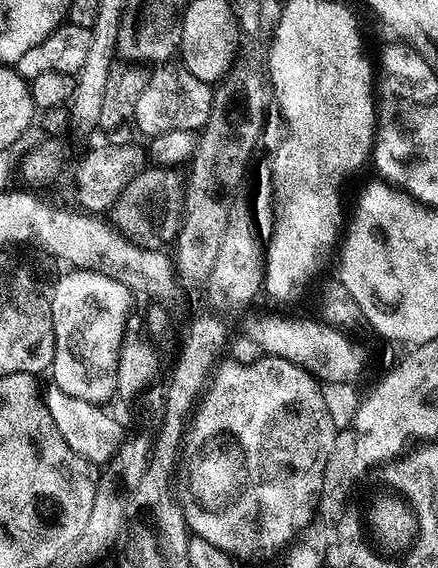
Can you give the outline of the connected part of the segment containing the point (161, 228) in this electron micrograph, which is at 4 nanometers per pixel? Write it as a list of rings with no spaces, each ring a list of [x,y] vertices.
[[[146,166],[139,170],[130,182],[126,185],[123,192],[120,194],[119,198],[113,204],[108,212],[109,219],[112,221],[115,228],[118,228],[128,239],[132,241],[136,246],[141,248],[152,248],[155,250],[165,249],[167,246],[165,244],[173,245],[178,238],[178,231],[182,229],[182,209],[186,207],[186,186],[184,183],[183,173],[178,173],[179,169],[174,166]]]

